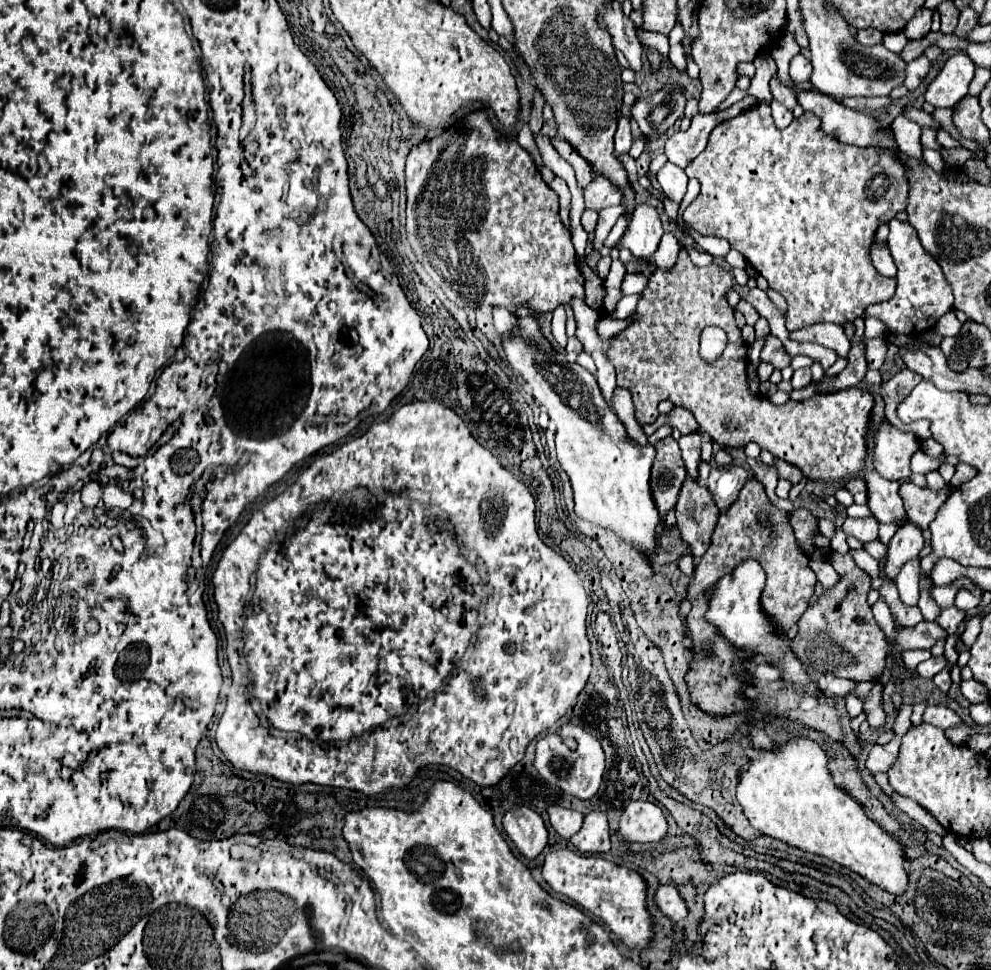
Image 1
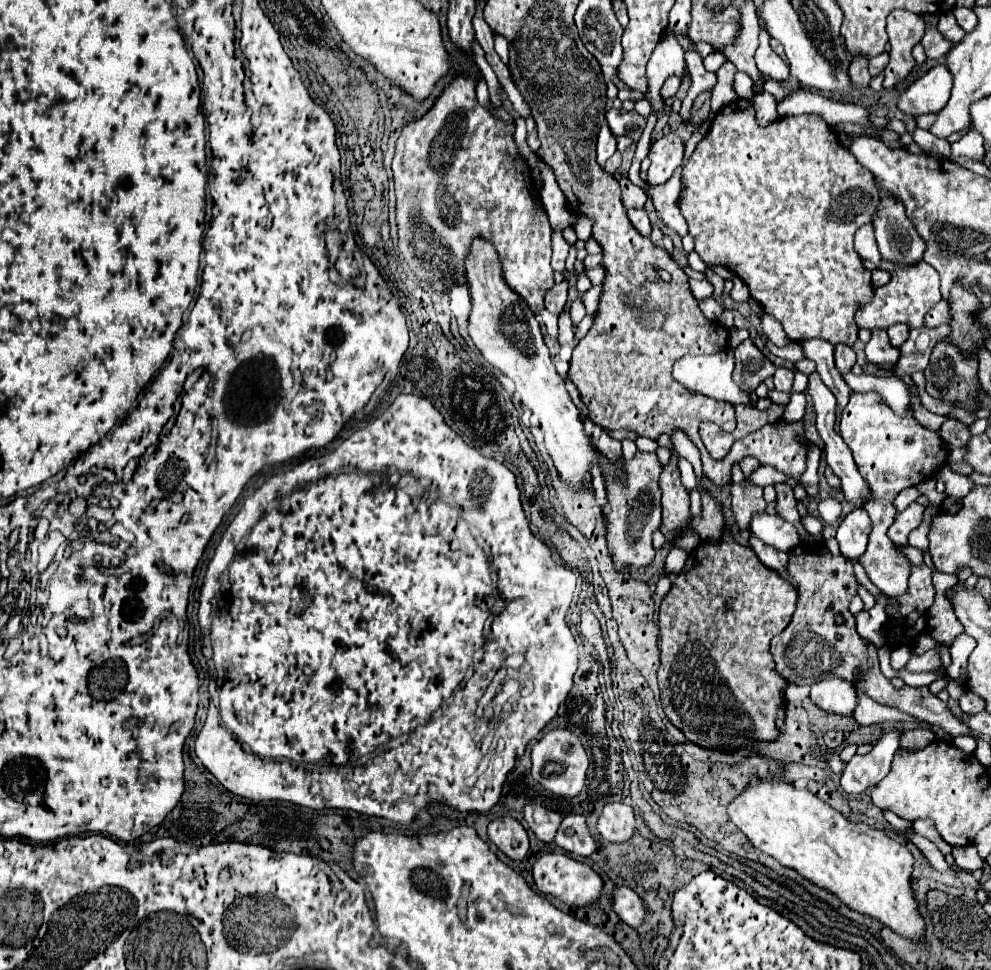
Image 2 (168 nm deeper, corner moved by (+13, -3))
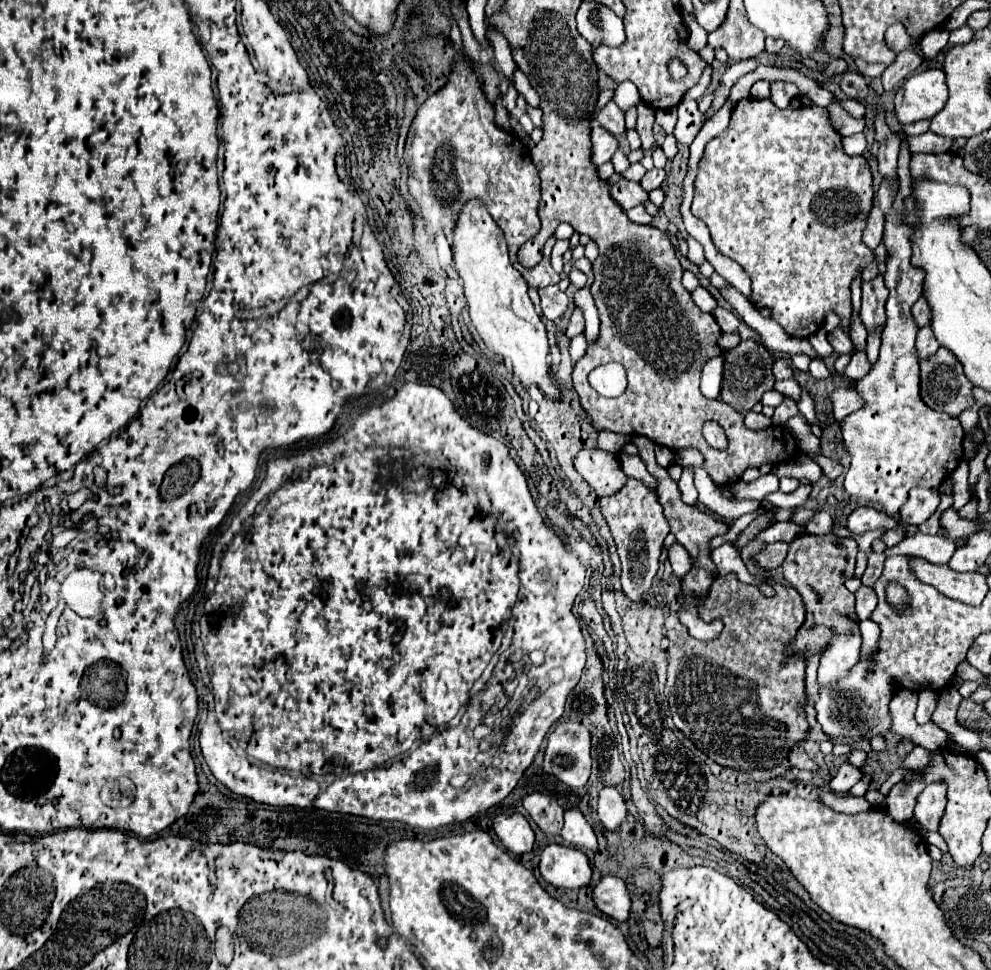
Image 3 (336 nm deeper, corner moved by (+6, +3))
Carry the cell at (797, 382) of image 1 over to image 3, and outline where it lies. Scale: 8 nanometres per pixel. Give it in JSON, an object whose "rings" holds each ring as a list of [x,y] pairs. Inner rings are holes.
{"rings":[[[774,360],[772,372],[776,376],[776,380],[784,380],[784,378],[792,378],[792,368],[788,366],[786,360]]]}

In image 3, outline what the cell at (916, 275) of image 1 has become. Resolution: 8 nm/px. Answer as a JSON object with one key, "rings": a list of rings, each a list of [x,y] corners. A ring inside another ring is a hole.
{"rings":[[[874,206],[868,214],[868,220],[866,220],[866,228],[864,228],[864,234],[862,234],[862,242],[874,250],[878,244],[880,244],[880,236],[884,232],[884,214],[878,206]]]}

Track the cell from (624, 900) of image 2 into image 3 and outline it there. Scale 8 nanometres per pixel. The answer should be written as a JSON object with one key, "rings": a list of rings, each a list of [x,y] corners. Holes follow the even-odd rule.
{"rings":[[[602,876],[592,888],[592,902],[614,920],[628,920],[630,916],[630,894],[618,876]]]}

